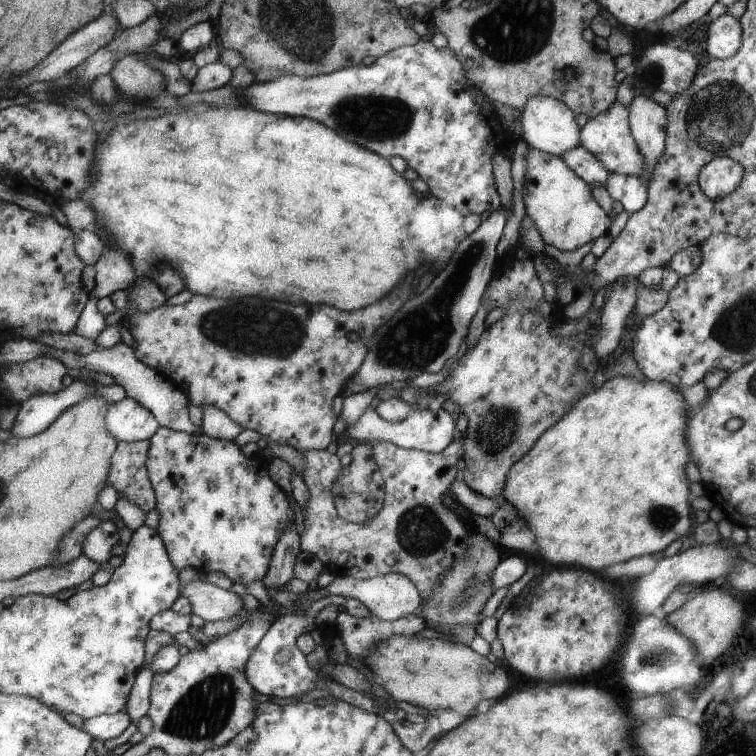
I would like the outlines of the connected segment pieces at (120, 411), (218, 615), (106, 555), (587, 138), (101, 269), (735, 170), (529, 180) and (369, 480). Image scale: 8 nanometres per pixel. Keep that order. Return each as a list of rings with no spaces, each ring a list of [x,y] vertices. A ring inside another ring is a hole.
[[[128,396],[108,405],[106,421],[107,429],[117,441],[150,439],[160,428],[155,415]]]
[[[200,580],[186,586],[180,584],[180,588],[179,594],[191,602],[192,613],[208,624],[215,625],[219,621],[228,620],[244,608],[240,595],[212,583]]]
[[[102,521],[83,542],[83,553],[99,565],[105,566],[111,558],[112,546],[120,544],[118,526]]]
[[[615,100],[615,103],[612,103],[606,111],[588,119],[581,130],[580,145],[587,151],[593,152],[593,155],[602,161],[611,173],[639,176],[647,166],[645,156],[640,152],[631,133],[629,109],[618,100]]]
[[[104,246],[102,256],[94,266],[96,276],[92,296],[96,300],[122,289],[128,292],[138,278],[131,260],[118,247]]]
[[[730,157],[713,158],[700,171],[700,188],[709,199],[719,199],[740,184],[745,170],[738,161]]]
[[[531,148],[526,156],[526,166],[523,187],[525,214],[534,221],[546,244],[558,250],[576,250],[608,234],[612,218],[594,200],[591,185],[566,165],[562,157]]]
[[[367,442],[353,444],[352,461],[344,465],[340,471],[332,492],[334,493],[334,508],[344,520],[351,523],[366,524],[376,518],[382,511],[385,502],[385,478],[373,455],[373,446]]]

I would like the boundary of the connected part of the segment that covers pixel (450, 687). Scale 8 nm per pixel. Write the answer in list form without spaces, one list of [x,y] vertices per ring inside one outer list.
[[[420,634],[405,637],[391,636],[373,647],[362,661],[374,673],[376,683],[383,686],[394,700],[410,702],[430,710],[458,710],[470,716],[480,700],[500,698],[510,688],[508,672],[490,662],[470,646],[444,639],[422,639]]]

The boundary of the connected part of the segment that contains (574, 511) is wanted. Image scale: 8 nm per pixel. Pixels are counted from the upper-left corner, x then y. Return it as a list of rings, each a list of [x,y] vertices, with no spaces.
[[[618,375],[608,379],[593,394],[584,395],[578,399],[558,423],[540,436],[540,444],[536,444],[536,448],[533,446],[532,452],[527,452],[523,456],[524,460],[520,459],[512,466],[507,476],[502,498],[515,506],[517,513],[523,518],[524,526],[536,534],[536,544],[540,546],[540,554],[549,563],[561,567],[592,568],[592,572],[596,572],[596,570],[602,570],[614,562],[627,561],[632,556],[662,552],[676,538],[682,538],[681,536],[690,530],[690,526],[694,526],[693,518],[690,518],[692,510],[690,510],[690,500],[688,500],[690,484],[686,478],[686,464],[690,462],[690,448],[686,444],[687,411],[686,400],[667,380],[659,381],[646,378],[641,381],[633,376]]]

